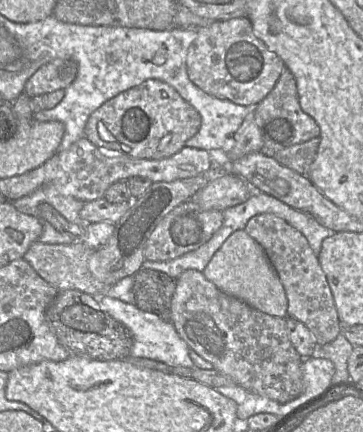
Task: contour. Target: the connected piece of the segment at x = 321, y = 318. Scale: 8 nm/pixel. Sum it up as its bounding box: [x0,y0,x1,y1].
[245,213,341,345]

